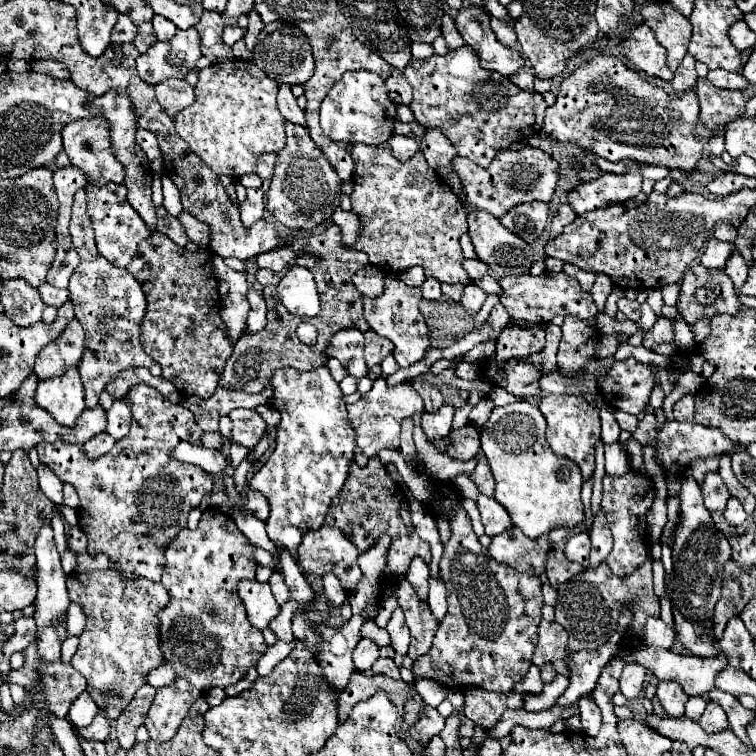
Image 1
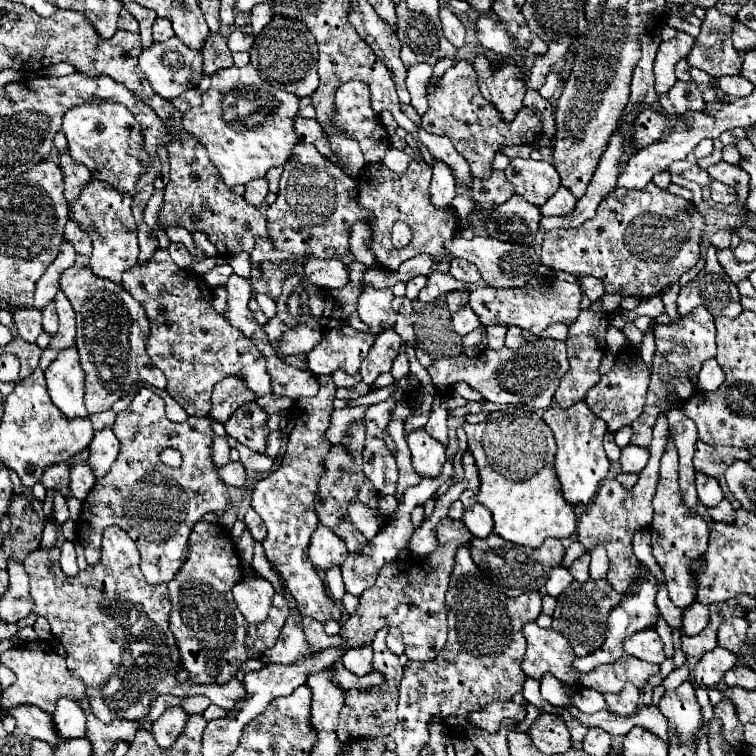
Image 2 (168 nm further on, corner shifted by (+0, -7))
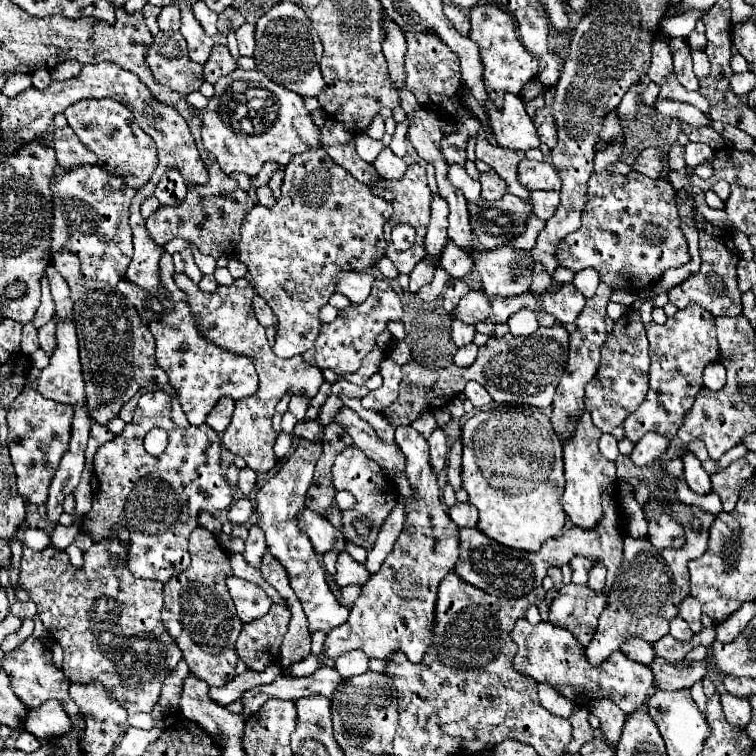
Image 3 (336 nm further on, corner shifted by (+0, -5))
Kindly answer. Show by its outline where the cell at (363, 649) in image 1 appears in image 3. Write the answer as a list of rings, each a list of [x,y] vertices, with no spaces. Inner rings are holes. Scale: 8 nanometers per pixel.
[[[349,651],[337,659],[335,667],[341,671],[341,675],[345,675],[345,679],[349,679],[353,675],[365,673],[369,669],[369,659],[363,655],[363,651]]]

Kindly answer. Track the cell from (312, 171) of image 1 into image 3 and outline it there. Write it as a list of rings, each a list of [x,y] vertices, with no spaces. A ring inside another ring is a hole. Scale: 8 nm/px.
[[[321,147],[299,153],[291,159],[291,163],[285,167],[283,195],[273,207],[255,205],[247,213],[241,227],[241,241],[237,245],[239,259],[247,265],[257,295],[267,301],[279,321],[273,345],[273,353],[277,357],[289,359],[303,355],[315,345],[315,335],[319,335],[319,327],[323,325],[319,311],[335,293],[337,271],[365,271],[367,267],[375,265],[381,255],[385,255],[387,243],[383,237],[383,225],[391,213],[391,203],[375,197],[365,183],[359,183],[349,171],[343,171],[343,167],[331,163]]]

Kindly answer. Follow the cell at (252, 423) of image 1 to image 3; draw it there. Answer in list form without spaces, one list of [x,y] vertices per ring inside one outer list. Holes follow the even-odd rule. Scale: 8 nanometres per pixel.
[[[175,273],[175,283],[179,289],[183,289],[189,295],[189,305],[193,309],[193,315],[197,317],[199,323],[199,333],[217,343],[219,347],[235,353],[243,353],[253,357],[253,365],[259,375],[259,391],[247,399],[237,401],[233,419],[223,433],[223,445],[243,457],[247,461],[247,467],[253,471],[269,471],[275,467],[275,455],[273,455],[273,445],[275,445],[275,431],[271,427],[271,417],[275,413],[275,405],[281,401],[283,395],[303,395],[307,399],[313,399],[325,381],[321,371],[317,367],[311,367],[309,363],[303,361],[303,357],[291,357],[291,359],[279,359],[267,341],[265,327],[259,325],[253,313],[253,295],[255,289],[247,279],[235,279],[231,285],[217,287],[213,293],[201,291],[187,275]]]

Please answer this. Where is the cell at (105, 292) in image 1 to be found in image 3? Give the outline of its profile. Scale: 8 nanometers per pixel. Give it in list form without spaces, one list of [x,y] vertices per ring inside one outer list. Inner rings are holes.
[[[69,249],[57,251],[51,265],[71,289],[89,413],[97,423],[105,425],[119,415],[119,409],[141,387],[167,385],[167,373],[155,361],[155,339],[151,331],[143,325],[139,313],[131,307],[131,301],[125,295],[83,283],[79,275],[79,257]]]

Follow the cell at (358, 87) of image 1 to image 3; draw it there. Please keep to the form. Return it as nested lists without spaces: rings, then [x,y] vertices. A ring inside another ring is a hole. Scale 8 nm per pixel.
[[[357,133],[355,135],[355,147],[357,147],[357,153],[361,159],[365,159],[367,163],[373,163],[385,145],[379,139],[371,139],[367,133]]]

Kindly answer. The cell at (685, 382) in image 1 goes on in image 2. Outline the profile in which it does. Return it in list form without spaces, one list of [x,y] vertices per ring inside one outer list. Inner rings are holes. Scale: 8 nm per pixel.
[[[669,439],[667,453],[661,459],[661,471],[659,471],[659,483],[657,491],[653,495],[653,521],[649,525],[651,531],[651,547],[653,547],[653,557],[657,559],[659,567],[665,573],[665,583],[671,601],[675,607],[681,611],[689,609],[695,601],[695,581],[691,579],[691,561],[699,559],[707,551],[707,533],[709,527],[703,521],[701,515],[693,513],[681,499],[679,483],[677,483],[677,449],[673,439]]]

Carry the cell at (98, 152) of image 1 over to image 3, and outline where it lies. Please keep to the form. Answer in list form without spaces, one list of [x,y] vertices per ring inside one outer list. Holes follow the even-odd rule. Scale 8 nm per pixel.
[[[83,99],[65,109],[65,117],[75,135],[87,145],[109,175],[125,179],[131,189],[143,187],[157,169],[157,153],[153,139],[137,125],[133,113],[115,99]]]

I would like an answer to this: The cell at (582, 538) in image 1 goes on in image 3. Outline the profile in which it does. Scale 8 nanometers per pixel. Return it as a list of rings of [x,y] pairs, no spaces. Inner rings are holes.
[[[573,557],[571,559],[571,569],[573,569],[573,583],[577,585],[585,585],[587,583],[587,573],[591,569],[591,561],[587,557]]]

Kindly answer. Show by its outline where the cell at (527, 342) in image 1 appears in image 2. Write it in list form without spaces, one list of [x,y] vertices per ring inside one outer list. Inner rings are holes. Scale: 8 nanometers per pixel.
[[[509,327],[509,331],[507,331],[507,341],[505,341],[505,345],[509,347],[509,349],[519,349],[521,345],[525,345],[527,341],[523,339],[523,335],[521,335],[523,331],[519,329],[519,327]]]

